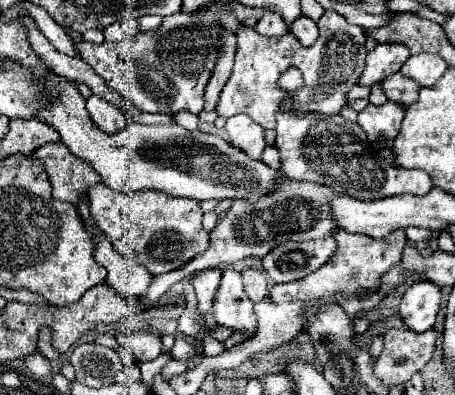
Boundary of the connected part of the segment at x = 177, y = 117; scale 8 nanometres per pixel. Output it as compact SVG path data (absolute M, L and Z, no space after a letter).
M177 112L177 114L173 114L173 122L175 124L179 124L179 126L183 126L183 128L187 128L187 130L197 130L197 124L199 124L199 118L195 116L195 114L191 114L191 112Z

